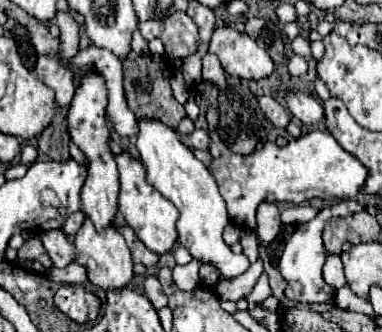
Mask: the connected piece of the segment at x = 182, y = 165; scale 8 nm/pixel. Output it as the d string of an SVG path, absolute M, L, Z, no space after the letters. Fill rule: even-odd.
M150 117L138 119L136 147L146 167L146 181L152 187L156 187L166 199L170 199L180 213L180 219L176 225L180 245L184 245L194 259L214 265L226 279L234 279L242 275L250 267L250 261L244 253L240 255L232 253L222 239L222 231L228 225L228 215L226 215L226 205L218 193L212 173L180 141L178 133L158 119L150 119Z

